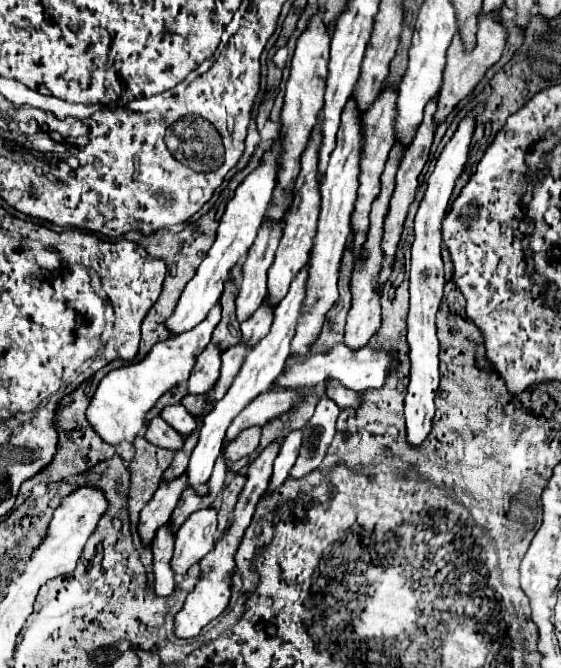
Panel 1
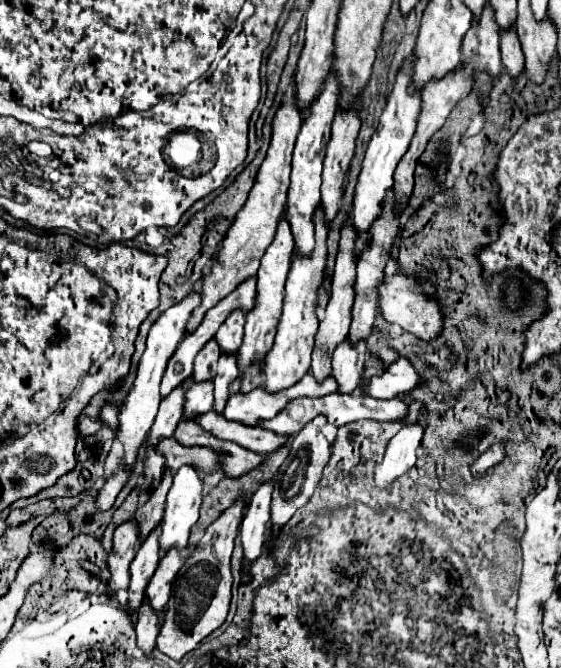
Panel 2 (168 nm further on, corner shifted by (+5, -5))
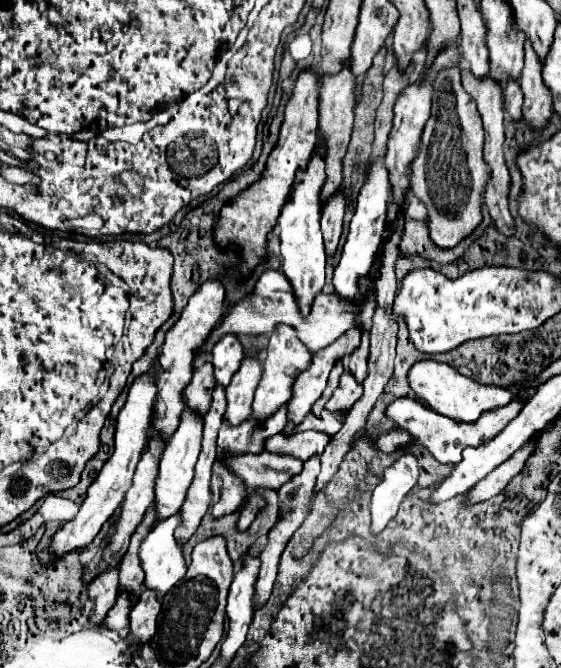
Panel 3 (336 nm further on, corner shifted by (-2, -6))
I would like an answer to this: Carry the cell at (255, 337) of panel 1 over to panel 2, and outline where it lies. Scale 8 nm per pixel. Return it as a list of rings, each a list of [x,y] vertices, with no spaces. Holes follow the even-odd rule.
[[[235,353],[233,355],[223,355],[219,357],[219,367],[217,367],[217,377],[213,379],[213,411],[215,413],[223,413],[225,409],[225,401],[229,399],[229,385],[237,379],[239,369],[237,369],[237,361],[235,361]]]

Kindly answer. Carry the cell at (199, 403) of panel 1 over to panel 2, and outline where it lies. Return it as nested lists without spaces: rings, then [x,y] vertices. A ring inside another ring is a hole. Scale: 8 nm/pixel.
[[[213,411],[199,415],[195,419],[195,423],[219,439],[233,441],[249,451],[263,453],[263,455],[273,453],[287,443],[287,435],[277,435],[277,433],[263,429],[263,427],[247,427],[247,425],[241,425],[235,421],[227,421],[223,415],[217,415]]]

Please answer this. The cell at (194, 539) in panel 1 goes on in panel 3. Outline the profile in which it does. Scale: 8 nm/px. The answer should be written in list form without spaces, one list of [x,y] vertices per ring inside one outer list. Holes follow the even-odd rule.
[[[146,588],[130,612],[130,632],[136,638],[136,644],[148,642],[148,638],[154,636],[160,610],[162,610],[162,600],[156,596],[154,590]]]

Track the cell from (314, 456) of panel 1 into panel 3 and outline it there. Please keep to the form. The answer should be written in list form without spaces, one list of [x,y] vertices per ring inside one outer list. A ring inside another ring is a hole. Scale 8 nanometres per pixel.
[[[312,456],[304,462],[304,468],[300,474],[292,476],[280,490],[278,490],[278,500],[280,500],[280,516],[276,520],[276,524],[272,526],[272,530],[268,532],[268,544],[266,548],[262,550],[260,554],[260,560],[262,560],[262,568],[260,568],[260,574],[258,574],[258,582],[256,582],[256,598],[254,598],[254,604],[264,604],[272,592],[272,586],[274,586],[274,580],[276,580],[276,574],[278,574],[278,562],[280,562],[280,554],[282,550],[286,548],[288,540],[292,538],[292,534],[300,528],[300,524],[306,520],[306,516],[310,514],[310,506],[312,506],[312,496],[314,496],[314,488],[316,488],[316,478],[318,478],[318,472],[320,472],[320,456]]]

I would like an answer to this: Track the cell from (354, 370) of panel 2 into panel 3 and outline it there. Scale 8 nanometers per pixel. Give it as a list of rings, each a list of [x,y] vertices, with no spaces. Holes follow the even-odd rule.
[[[344,372],[326,408],[328,410],[350,410],[352,404],[360,398],[360,394],[362,394],[362,384],[356,382],[356,378],[350,372]]]

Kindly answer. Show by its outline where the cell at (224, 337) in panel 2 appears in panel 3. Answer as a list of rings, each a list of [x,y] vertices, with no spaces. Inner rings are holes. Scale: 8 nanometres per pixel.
[[[226,334],[212,350],[212,364],[214,364],[214,376],[216,382],[222,386],[228,386],[232,374],[240,366],[242,358],[242,342],[236,334]]]

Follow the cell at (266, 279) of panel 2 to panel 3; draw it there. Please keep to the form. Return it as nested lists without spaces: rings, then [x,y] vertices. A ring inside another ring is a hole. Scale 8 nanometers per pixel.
[[[244,356],[240,362],[240,368],[232,376],[232,382],[226,386],[226,398],[228,398],[228,410],[224,418],[232,424],[244,422],[252,414],[252,398],[256,392],[256,386],[262,378],[262,358],[258,356]]]

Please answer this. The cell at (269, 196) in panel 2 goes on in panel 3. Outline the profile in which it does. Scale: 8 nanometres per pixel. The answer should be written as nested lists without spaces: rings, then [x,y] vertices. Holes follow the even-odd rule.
[[[208,280],[204,282],[188,300],[188,306],[182,310],[178,322],[168,330],[166,334],[166,342],[162,346],[162,352],[160,352],[160,366],[162,366],[162,374],[158,376],[158,398],[164,400],[166,404],[166,412],[164,412],[164,418],[160,418],[150,434],[154,430],[166,430],[164,434],[172,434],[172,430],[176,430],[176,426],[180,424],[180,410],[184,410],[184,396],[182,396],[182,390],[188,386],[190,378],[192,378],[192,358],[194,358],[194,352],[196,348],[202,346],[204,338],[210,334],[210,330],[220,322],[222,314],[224,314],[224,296],[226,296],[226,290],[224,290],[224,284],[220,280]]]

